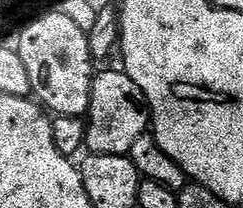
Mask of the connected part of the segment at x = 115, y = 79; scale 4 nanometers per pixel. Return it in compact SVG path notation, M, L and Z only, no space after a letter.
M109 69L106 73L98 72L93 79L91 87L91 103L87 114L89 126L85 129L85 145L90 154L102 153L103 155L128 155L131 147L135 147L135 139L146 136L151 125L151 117L143 104L143 98L139 87L129 78L124 71Z

